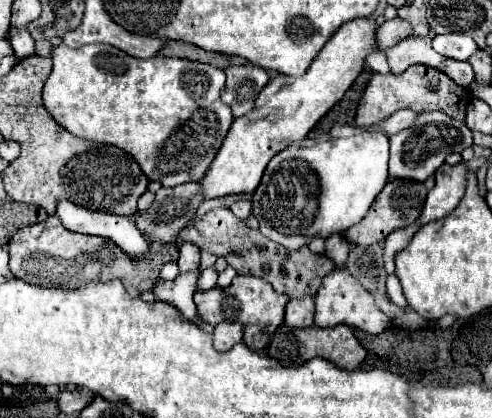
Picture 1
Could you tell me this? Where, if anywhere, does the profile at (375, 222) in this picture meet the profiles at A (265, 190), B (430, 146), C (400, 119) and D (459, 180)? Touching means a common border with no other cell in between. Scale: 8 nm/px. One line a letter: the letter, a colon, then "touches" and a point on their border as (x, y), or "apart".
A: touches (368, 208)
B: touches (410, 179)
C: apart
D: touches (426, 198)

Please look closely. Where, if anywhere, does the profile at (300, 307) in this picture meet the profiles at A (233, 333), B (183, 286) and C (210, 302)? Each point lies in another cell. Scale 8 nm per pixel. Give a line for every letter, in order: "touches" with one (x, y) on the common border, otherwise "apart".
A: apart
B: apart
C: touches (284, 311)

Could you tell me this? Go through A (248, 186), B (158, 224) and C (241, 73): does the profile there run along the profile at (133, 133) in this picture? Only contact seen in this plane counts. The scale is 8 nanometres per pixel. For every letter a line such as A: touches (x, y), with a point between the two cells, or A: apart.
A: touches (218, 151)
B: touches (180, 184)
C: touches (222, 100)

